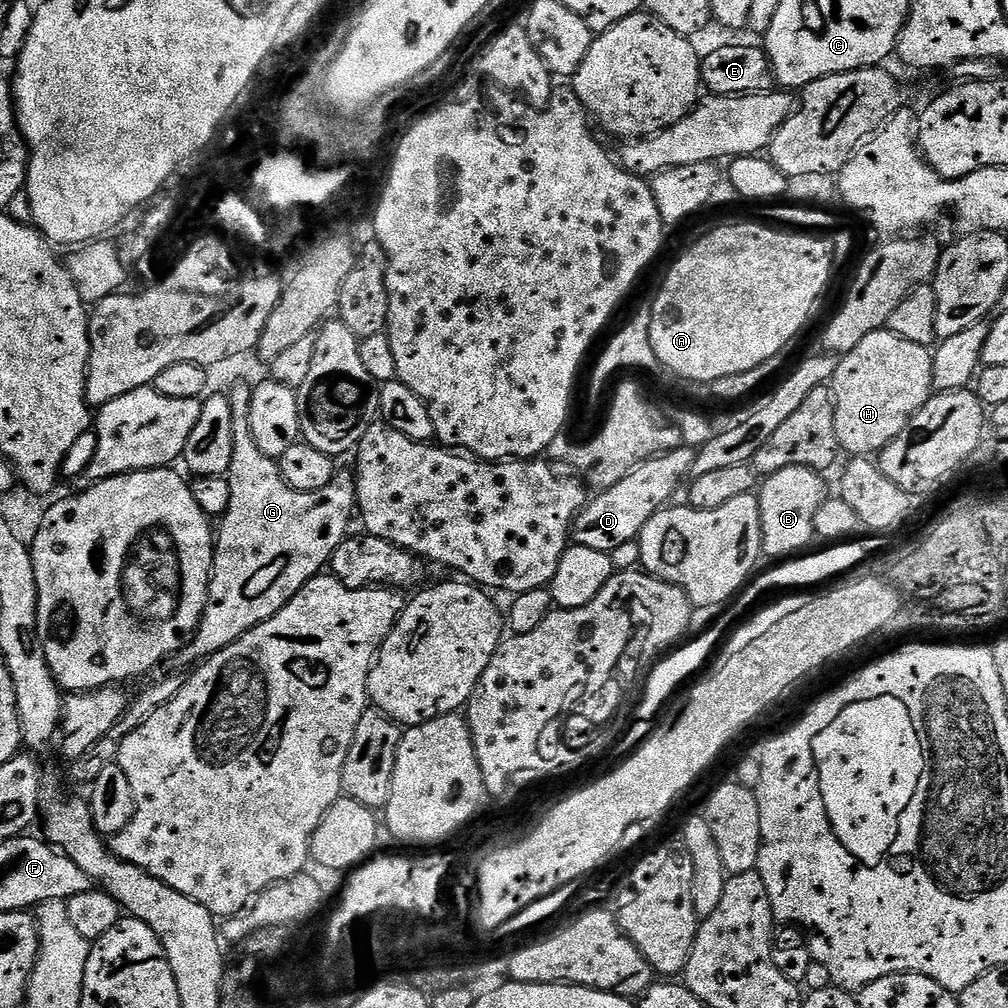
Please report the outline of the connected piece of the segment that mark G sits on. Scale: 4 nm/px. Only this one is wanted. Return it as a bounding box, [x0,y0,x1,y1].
[178,384,356,665]

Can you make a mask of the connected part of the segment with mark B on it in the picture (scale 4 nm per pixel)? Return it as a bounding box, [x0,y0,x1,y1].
[758,466,830,557]

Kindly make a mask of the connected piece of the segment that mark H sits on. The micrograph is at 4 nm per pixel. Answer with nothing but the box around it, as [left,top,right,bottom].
[830,330,933,458]

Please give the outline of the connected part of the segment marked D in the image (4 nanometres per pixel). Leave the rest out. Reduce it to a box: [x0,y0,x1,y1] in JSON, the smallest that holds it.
[571,446,697,554]

